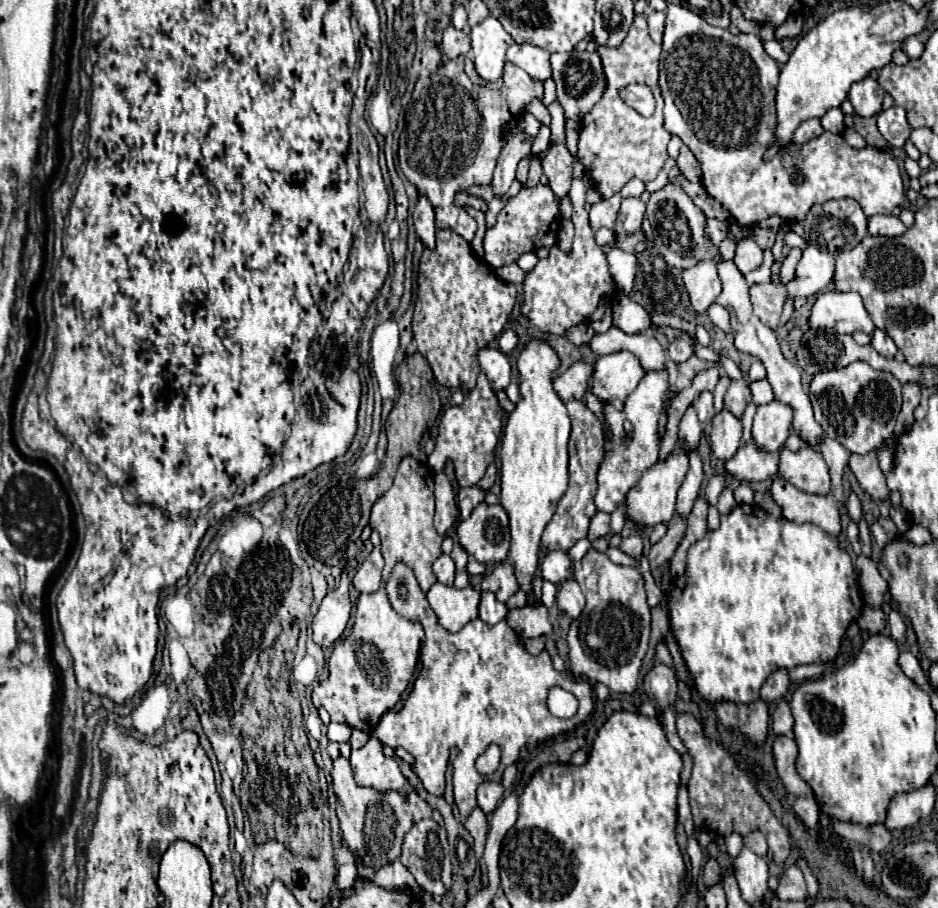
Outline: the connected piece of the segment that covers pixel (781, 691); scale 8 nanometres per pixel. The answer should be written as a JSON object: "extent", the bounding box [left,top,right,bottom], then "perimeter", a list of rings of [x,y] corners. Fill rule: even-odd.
{"extent":[761,668,791,702],"perimeter":[[[779,668],[779,672],[773,672],[767,682],[763,684],[761,688],[761,698],[767,700],[767,702],[775,702],[779,698],[783,698],[789,690],[789,684],[791,680],[789,679],[789,672],[785,668]]]}

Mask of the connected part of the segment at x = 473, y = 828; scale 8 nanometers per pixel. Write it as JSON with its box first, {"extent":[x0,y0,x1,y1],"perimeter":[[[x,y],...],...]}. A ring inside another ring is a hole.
{"extent":[463,808,487,884],"perimeter":[[[475,808],[469,818],[463,822],[463,826],[469,830],[469,834],[473,836],[475,844],[473,844],[473,850],[475,850],[475,858],[479,860],[481,868],[483,868],[483,884],[487,882],[485,880],[485,866],[483,866],[483,848],[485,848],[485,838],[487,838],[487,818],[483,814],[481,808]]]}

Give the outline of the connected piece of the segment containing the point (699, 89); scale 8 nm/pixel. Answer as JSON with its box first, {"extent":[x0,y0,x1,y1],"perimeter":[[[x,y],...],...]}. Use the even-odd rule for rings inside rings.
{"extent":[659,6,905,230],"perimeter":[[[683,6],[667,8],[663,52],[659,62],[659,90],[665,100],[665,128],[669,134],[679,136],[691,148],[703,170],[703,186],[707,194],[729,210],[733,220],[751,230],[757,222],[769,216],[781,216],[789,222],[803,222],[813,204],[827,200],[853,198],[863,208],[865,216],[891,214],[895,206],[905,200],[905,190],[899,166],[891,152],[881,148],[853,148],[839,134],[823,132],[819,138],[805,144],[789,142],[771,160],[763,160],[771,136],[775,136],[775,84],[779,82],[779,66],[767,56],[763,42],[755,34],[733,34],[723,28],[707,24],[699,14]]]}

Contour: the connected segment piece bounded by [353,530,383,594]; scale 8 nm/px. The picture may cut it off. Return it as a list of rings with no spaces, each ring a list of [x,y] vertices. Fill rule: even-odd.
[[[376,530],[370,536],[374,548],[371,554],[365,558],[365,562],[359,566],[359,570],[353,576],[353,586],[357,592],[377,592],[381,584],[381,570],[383,570],[383,556],[381,556],[381,540]]]

